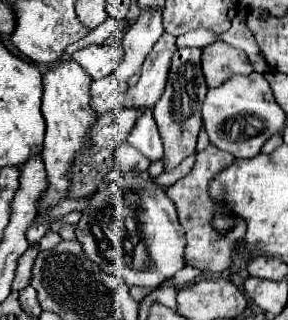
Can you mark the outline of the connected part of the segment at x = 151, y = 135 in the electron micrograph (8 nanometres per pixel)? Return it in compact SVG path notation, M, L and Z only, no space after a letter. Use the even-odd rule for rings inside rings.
M145 110L145 114L137 118L131 134L127 136L127 142L141 150L151 162L163 158L163 142L159 138L151 110Z

